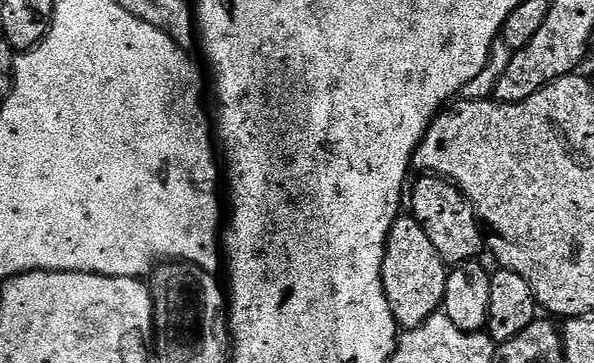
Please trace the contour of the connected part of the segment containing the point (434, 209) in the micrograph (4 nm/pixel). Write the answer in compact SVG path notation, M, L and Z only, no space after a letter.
M440 177L421 178L425 179L419 180L413 187L412 218L424 229L427 237L431 237L431 245L435 245L439 257L444 259L446 264L460 265L476 260L481 251L482 228L472 203L452 182Z

